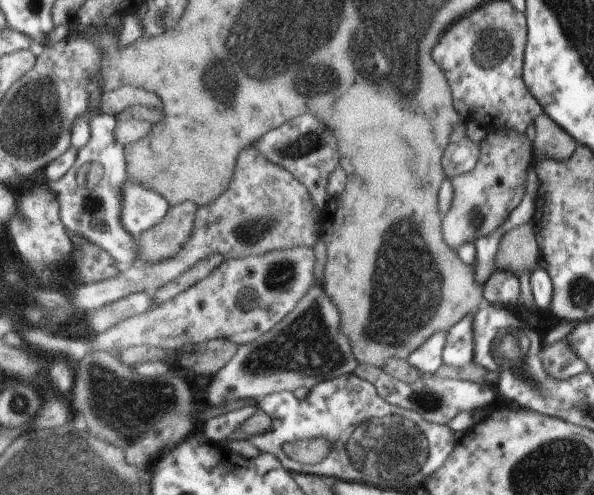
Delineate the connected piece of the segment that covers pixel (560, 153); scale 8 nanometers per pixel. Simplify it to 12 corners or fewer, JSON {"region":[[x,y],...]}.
{"region":[[543,112],[534,155],[566,160],[578,145]]}

